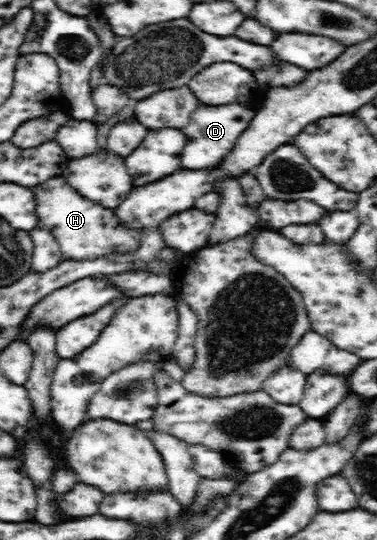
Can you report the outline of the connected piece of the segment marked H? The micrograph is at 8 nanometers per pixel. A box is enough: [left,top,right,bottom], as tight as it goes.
[34,178,154,260]

